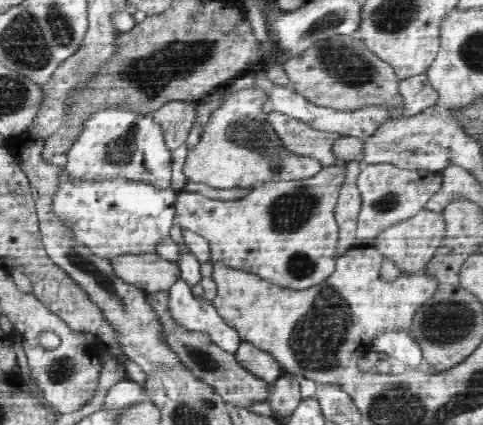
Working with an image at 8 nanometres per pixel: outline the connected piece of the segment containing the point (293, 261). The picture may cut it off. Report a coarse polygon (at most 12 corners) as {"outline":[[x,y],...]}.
{"outline":[[348,163],[237,200],[183,189],[177,223],[223,263],[313,287],[339,257]]}

